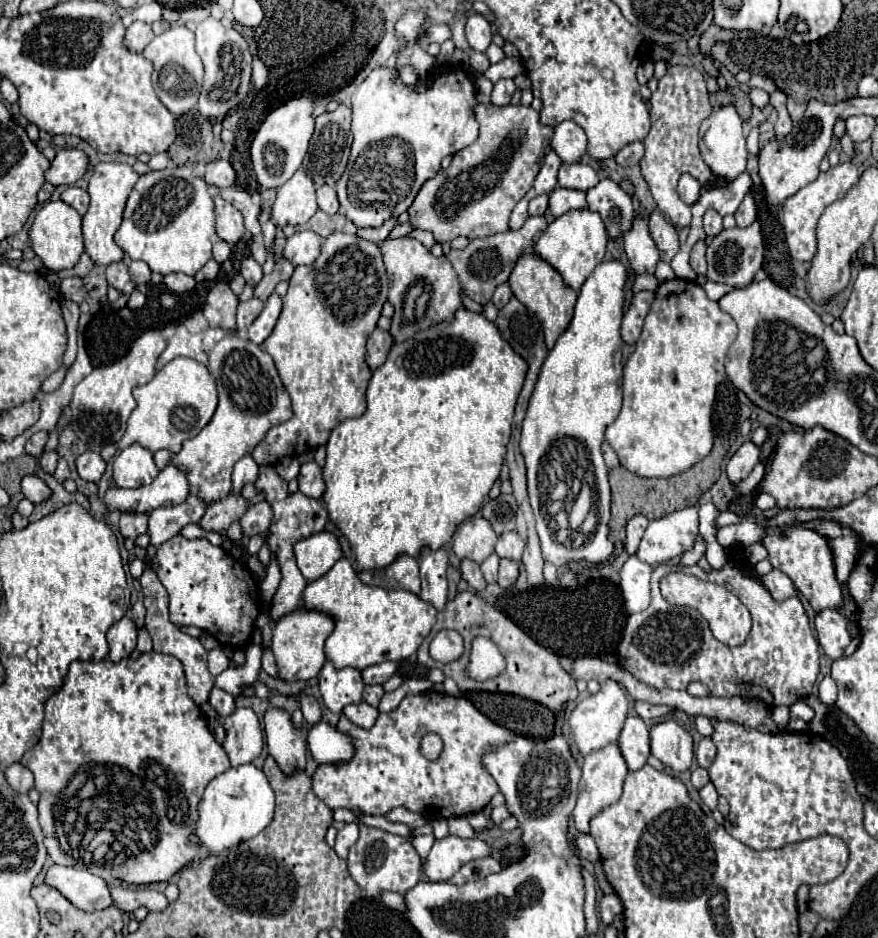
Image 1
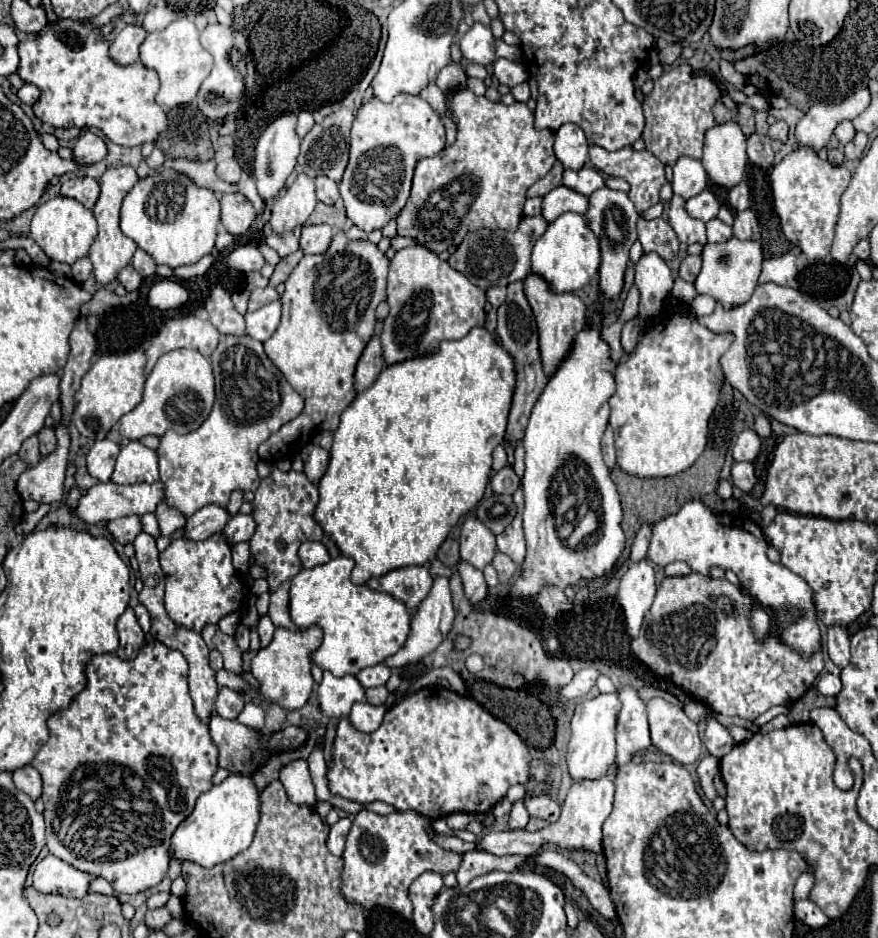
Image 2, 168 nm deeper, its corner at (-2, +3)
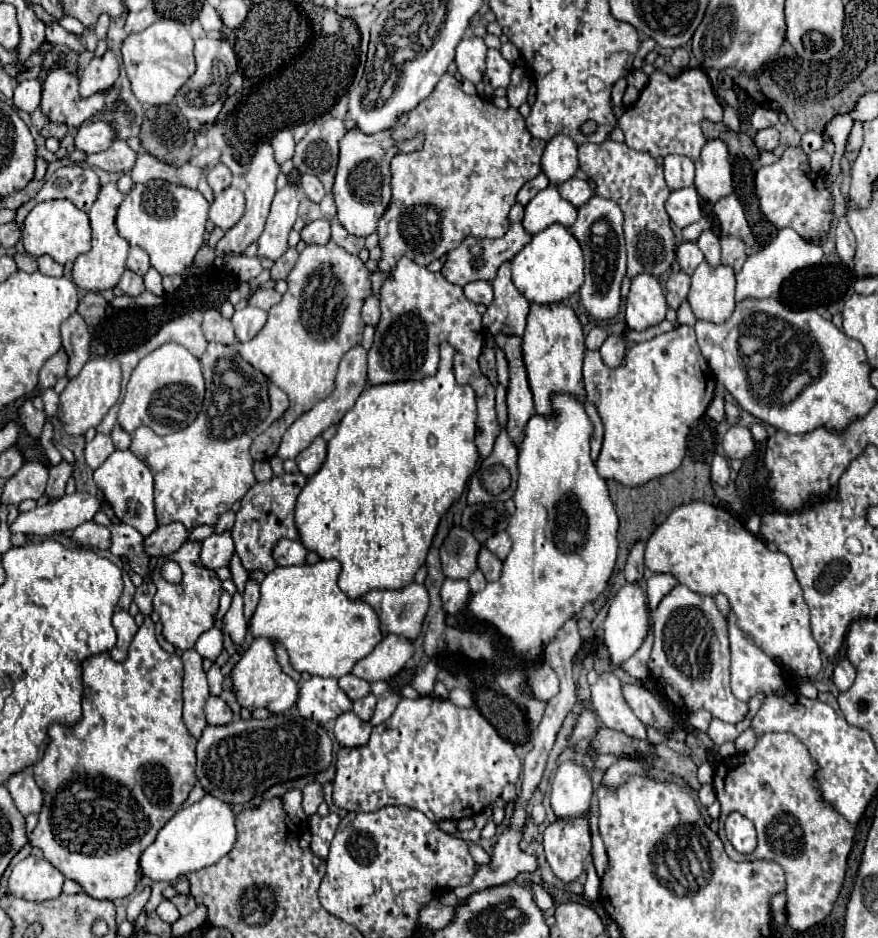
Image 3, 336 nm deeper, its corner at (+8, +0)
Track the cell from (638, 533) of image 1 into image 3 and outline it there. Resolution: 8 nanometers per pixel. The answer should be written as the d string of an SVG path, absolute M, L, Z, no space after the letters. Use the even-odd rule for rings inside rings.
M636 542L628 554L628 562L624 568L628 582L640 582L644 574L644 542Z

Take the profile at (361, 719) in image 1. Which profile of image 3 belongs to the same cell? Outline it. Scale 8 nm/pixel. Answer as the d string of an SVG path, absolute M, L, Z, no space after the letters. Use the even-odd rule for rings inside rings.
M344 712L334 722L334 738L344 748L360 748L370 738L372 724L360 720L354 712Z

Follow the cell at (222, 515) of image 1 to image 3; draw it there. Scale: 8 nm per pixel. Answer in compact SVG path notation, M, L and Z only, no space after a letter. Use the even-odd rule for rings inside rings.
M172 522L166 526L158 526L152 534L144 538L144 552L148 556L168 556L176 552L186 540L188 540L188 530L180 522Z

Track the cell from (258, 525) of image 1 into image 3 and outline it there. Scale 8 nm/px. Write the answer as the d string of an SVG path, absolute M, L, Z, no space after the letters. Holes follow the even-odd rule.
M230 532L212 534L206 540L202 540L200 562L206 570L216 570L230 564L232 552L234 552L234 542L232 542Z

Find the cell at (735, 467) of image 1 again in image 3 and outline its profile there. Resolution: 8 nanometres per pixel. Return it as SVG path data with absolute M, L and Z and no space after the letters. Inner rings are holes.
M730 426L730 430L724 434L724 452L726 456L732 458L740 458L744 460L746 456L750 456L754 450L754 438L750 434L750 430L746 426Z

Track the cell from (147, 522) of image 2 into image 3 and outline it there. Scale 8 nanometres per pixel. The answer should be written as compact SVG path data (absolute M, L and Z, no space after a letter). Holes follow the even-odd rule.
M116 450L108 460L94 470L94 482L102 490L106 502L114 508L120 522L136 528L142 536L148 536L156 530L156 516L154 516L154 480L150 468L138 460L130 450Z

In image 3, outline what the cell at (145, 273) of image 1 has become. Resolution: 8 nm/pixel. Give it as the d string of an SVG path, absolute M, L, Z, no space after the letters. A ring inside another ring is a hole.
M130 248L126 266L128 266L132 272L144 276L144 274L148 272L148 268L150 268L150 258L148 258L148 254L146 254L142 248Z

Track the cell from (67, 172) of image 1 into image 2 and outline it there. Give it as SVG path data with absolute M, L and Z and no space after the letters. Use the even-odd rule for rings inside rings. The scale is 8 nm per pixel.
M88 131L78 137L78 141L72 149L72 159L78 165L94 165L94 163L102 161L106 157L106 153L108 153L108 149L106 149L104 139L100 139L98 135Z

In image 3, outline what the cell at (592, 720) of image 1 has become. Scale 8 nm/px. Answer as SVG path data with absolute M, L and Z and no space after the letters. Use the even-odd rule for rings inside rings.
M572 760L562 762L550 790L550 806L556 818L576 820L586 816L586 812L590 810L590 798L590 770Z

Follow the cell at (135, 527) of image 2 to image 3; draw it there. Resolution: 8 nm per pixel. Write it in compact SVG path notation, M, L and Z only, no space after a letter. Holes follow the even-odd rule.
M90 520L90 522L76 526L76 530L72 532L72 540L82 546L108 550L110 548L110 530L106 526L100 526Z

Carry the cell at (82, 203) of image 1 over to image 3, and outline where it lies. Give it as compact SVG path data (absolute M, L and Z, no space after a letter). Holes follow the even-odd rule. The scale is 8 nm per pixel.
M80 164L62 166L46 180L38 196L18 209L14 221L23 224L26 216L36 204L54 200L54 198L68 198L80 210L88 212L92 204L96 202L98 192L100 192L100 180L92 168L80 166Z

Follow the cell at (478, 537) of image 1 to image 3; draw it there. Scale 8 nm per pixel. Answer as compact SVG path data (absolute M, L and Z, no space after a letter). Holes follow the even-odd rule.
M452 528L440 546L442 572L450 580L468 578L478 566L476 558L480 552L480 542L464 528Z

